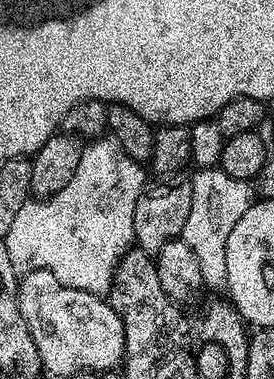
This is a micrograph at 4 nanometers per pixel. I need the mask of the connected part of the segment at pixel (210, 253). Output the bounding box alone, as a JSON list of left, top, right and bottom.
[180,167,256,291]

